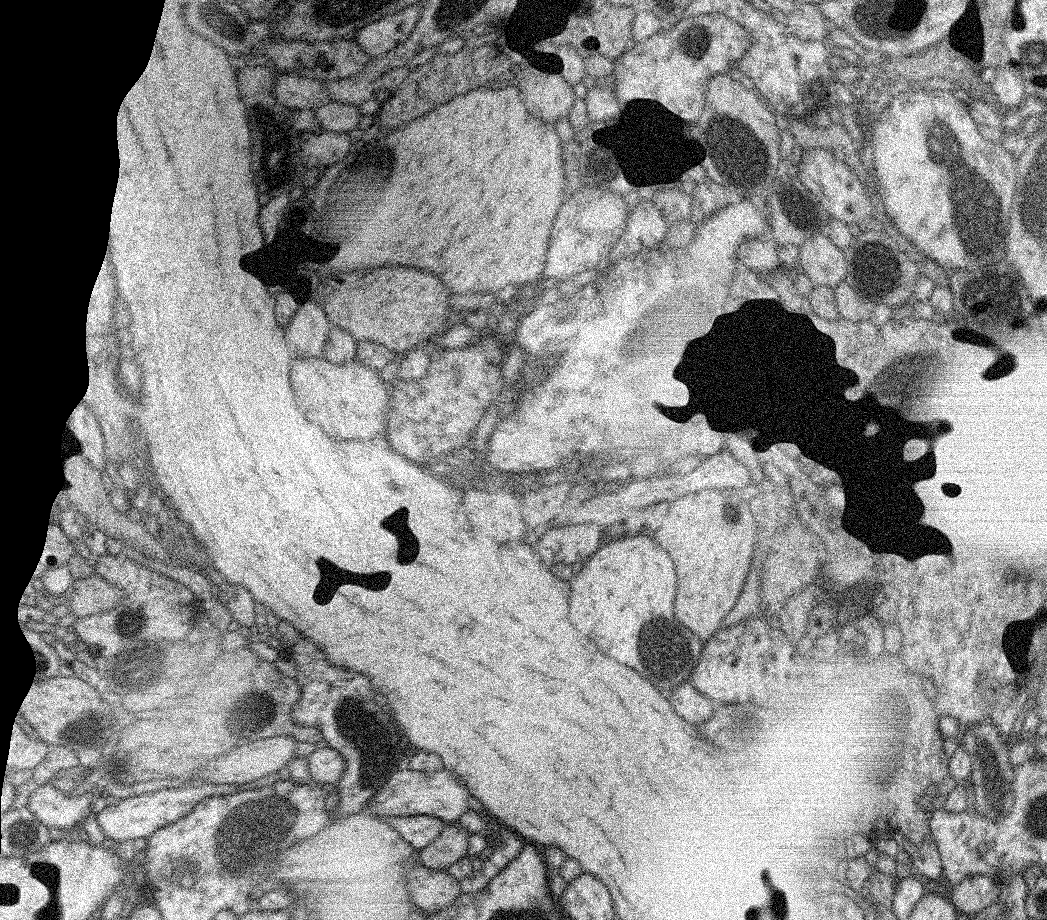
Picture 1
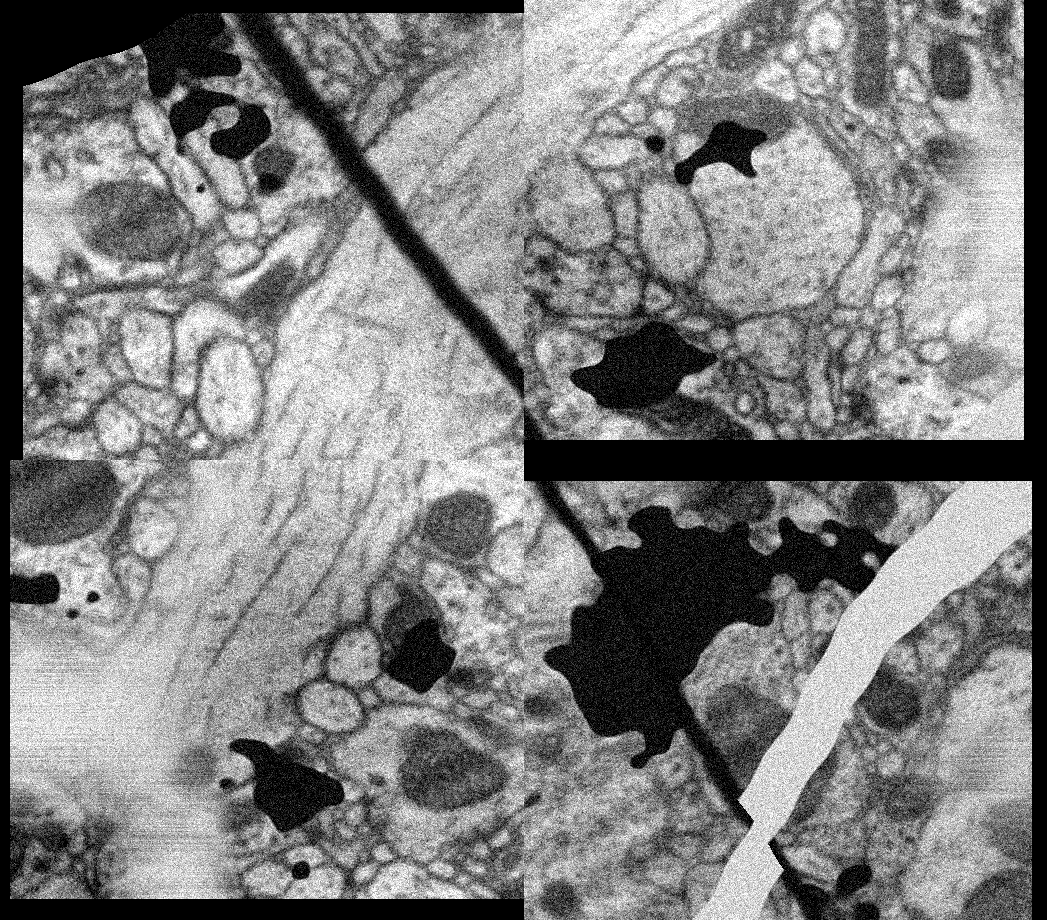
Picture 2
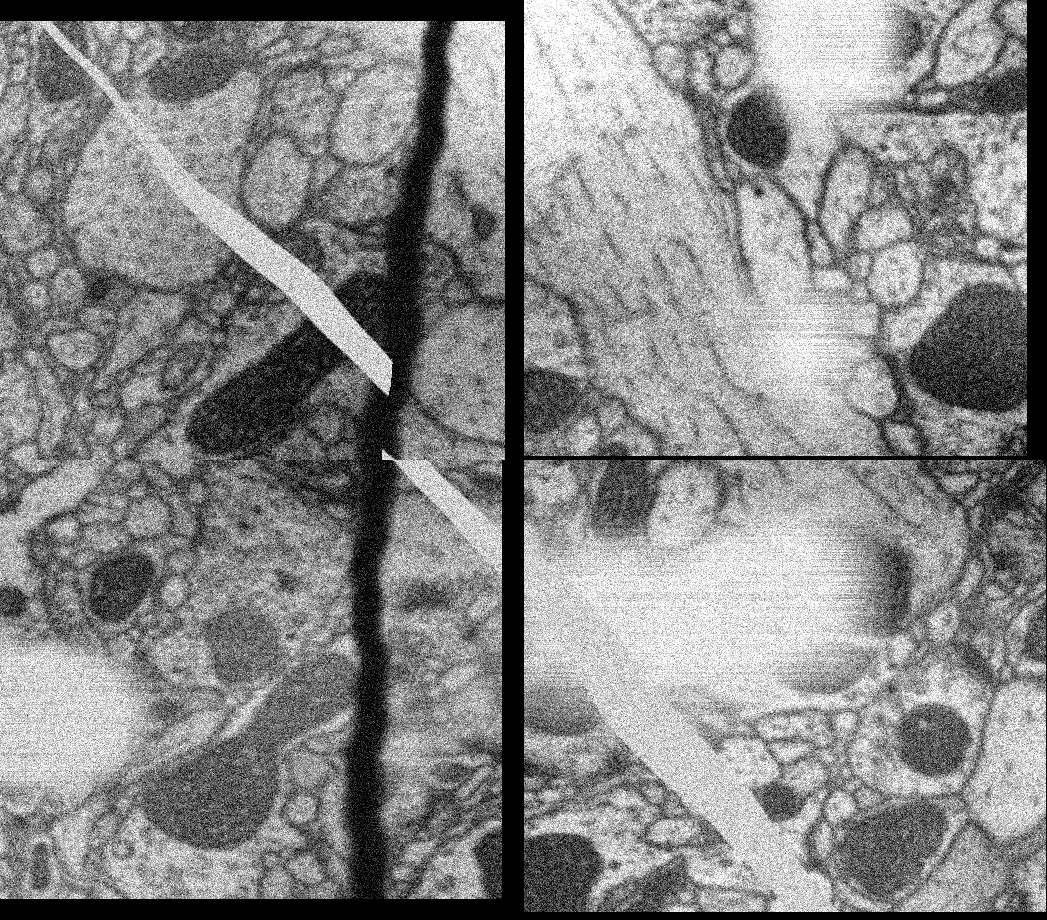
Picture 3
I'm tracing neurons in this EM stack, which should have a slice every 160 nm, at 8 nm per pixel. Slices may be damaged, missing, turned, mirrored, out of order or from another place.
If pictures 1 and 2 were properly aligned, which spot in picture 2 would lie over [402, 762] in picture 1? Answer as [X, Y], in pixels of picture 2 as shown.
[252, 330]

